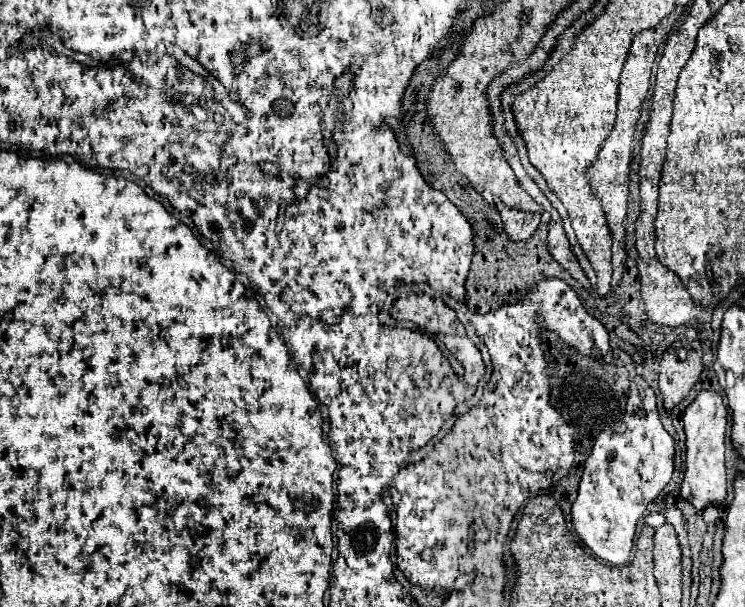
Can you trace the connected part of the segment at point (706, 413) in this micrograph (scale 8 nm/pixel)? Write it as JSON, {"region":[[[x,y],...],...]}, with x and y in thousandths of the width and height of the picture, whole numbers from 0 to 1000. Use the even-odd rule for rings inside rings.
{"region":[[[944,643],[938,652],[922,669],[917,682],[919,715],[922,715],[922,771],[919,787],[911,807],[911,817],[933,834],[936,843],[944,843],[952,830],[970,837],[970,824],[976,817],[973,804],[973,705],[976,705],[976,672],[970,656],[962,646]]]}

